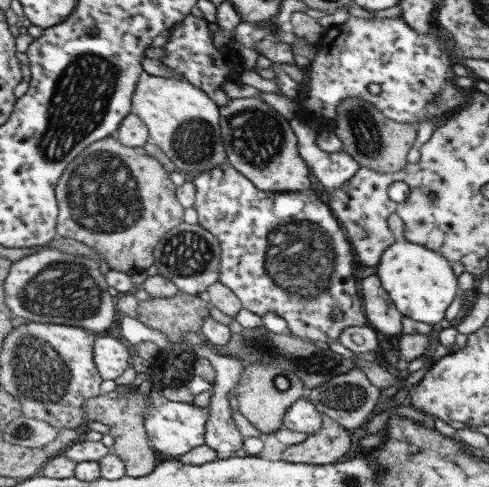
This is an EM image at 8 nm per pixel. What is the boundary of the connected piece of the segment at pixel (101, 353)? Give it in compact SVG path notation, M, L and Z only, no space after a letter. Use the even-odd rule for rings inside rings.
M109 334L96 340L95 357L96 365L105 380L117 380L127 368L131 367L129 348Z

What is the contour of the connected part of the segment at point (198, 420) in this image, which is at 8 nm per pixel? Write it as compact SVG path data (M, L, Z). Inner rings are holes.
M152 395L152 408L146 414L146 428L152 446L163 454L172 457L191 452L206 443L206 427L211 411L210 406L203 408L197 404L175 402L158 395Z

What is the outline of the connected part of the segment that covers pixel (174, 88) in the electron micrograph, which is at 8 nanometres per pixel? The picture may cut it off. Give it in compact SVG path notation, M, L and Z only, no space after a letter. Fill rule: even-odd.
M143 74L132 98L133 112L149 128L151 140L164 150L181 170L205 172L228 160L222 136L220 105L204 89L178 77Z

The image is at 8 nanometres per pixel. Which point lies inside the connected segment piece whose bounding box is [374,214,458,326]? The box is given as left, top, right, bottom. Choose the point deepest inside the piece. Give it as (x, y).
(419, 282)

